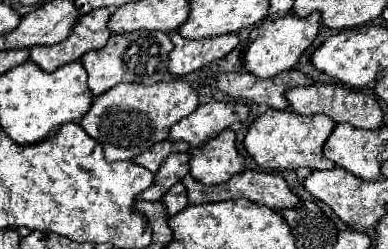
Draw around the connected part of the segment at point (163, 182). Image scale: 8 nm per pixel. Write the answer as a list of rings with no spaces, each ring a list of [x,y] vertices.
[[[191,152],[185,154],[169,154],[167,160],[161,164],[159,172],[155,174],[155,182],[141,192],[141,200],[161,200],[163,194],[177,182],[181,182],[189,174],[189,160]]]

